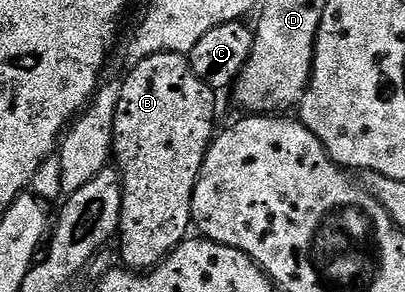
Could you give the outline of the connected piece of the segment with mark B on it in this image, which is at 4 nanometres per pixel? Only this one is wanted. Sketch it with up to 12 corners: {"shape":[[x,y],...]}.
{"shape":[[181,51],[118,87],[123,264],[187,238],[215,88]]}

